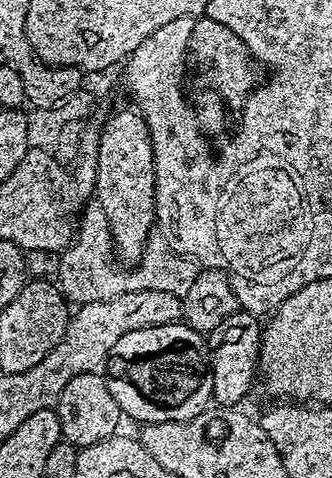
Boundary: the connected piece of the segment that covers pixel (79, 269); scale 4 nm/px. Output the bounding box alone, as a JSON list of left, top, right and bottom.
[58,203,197,306]

